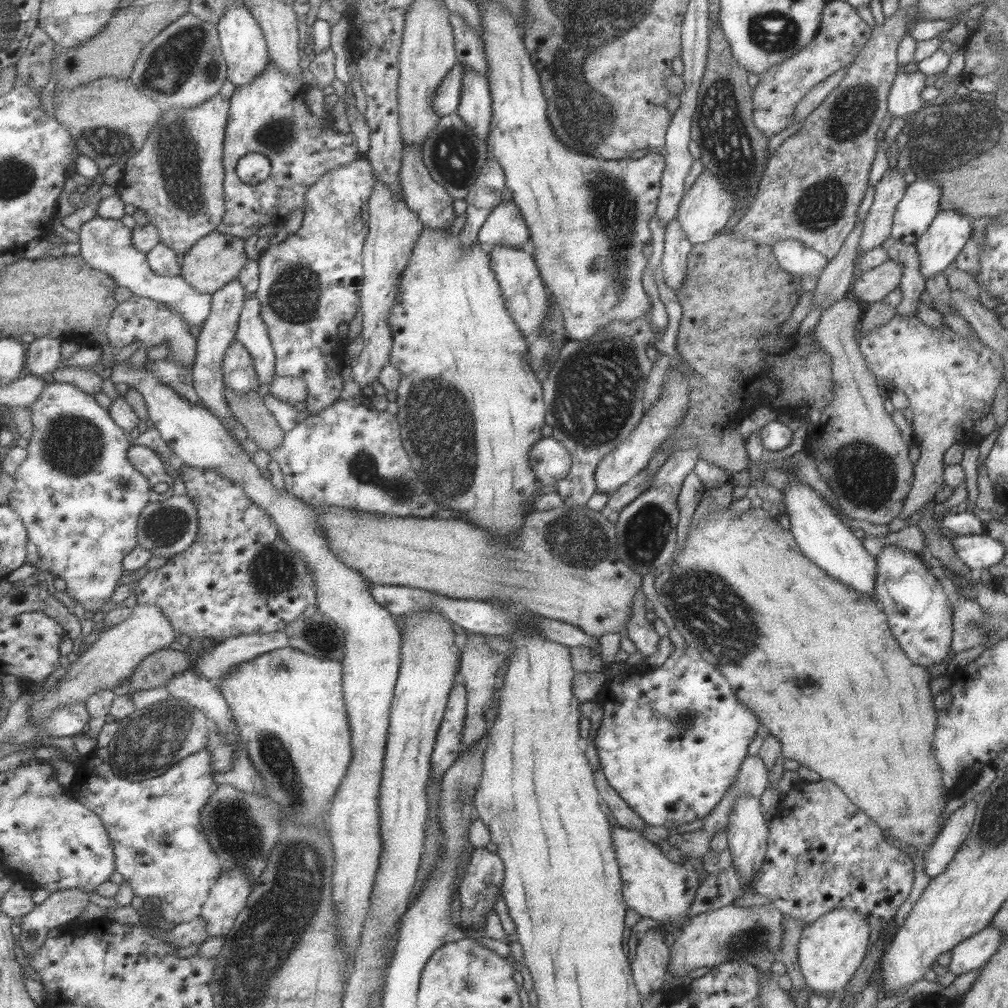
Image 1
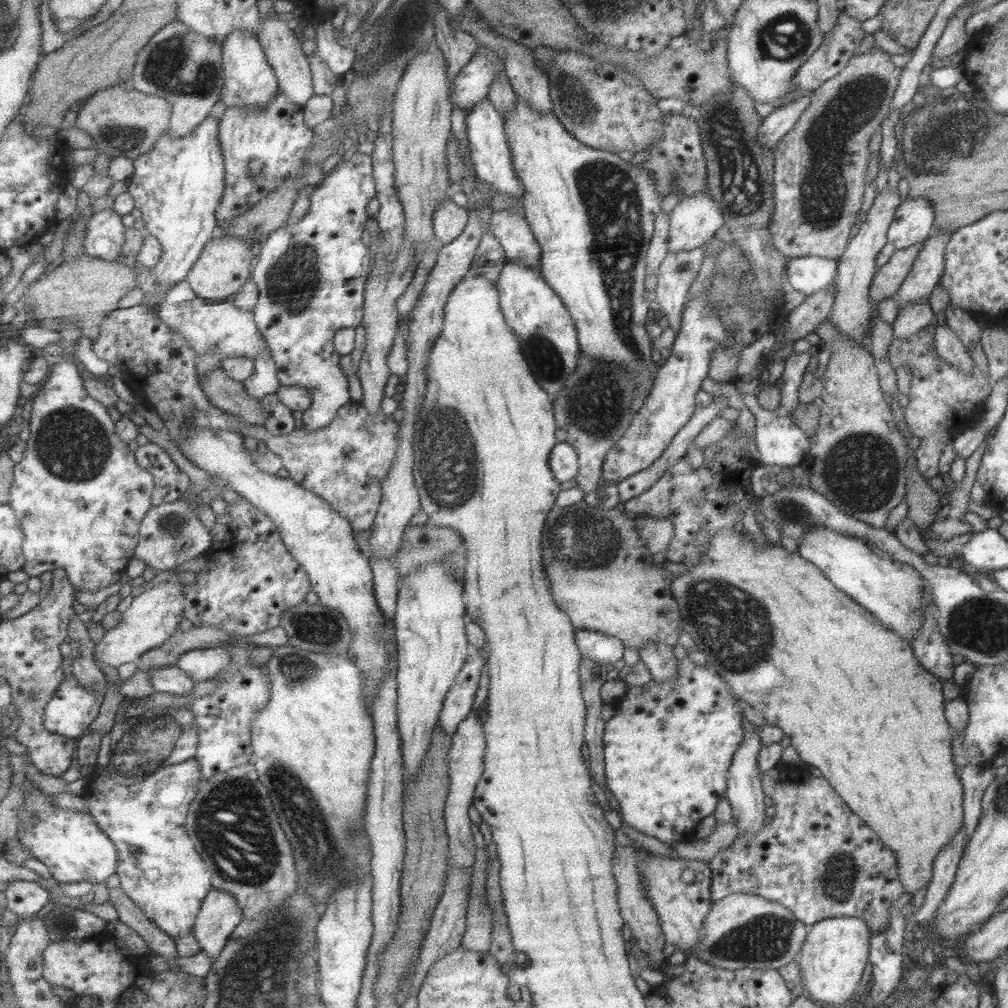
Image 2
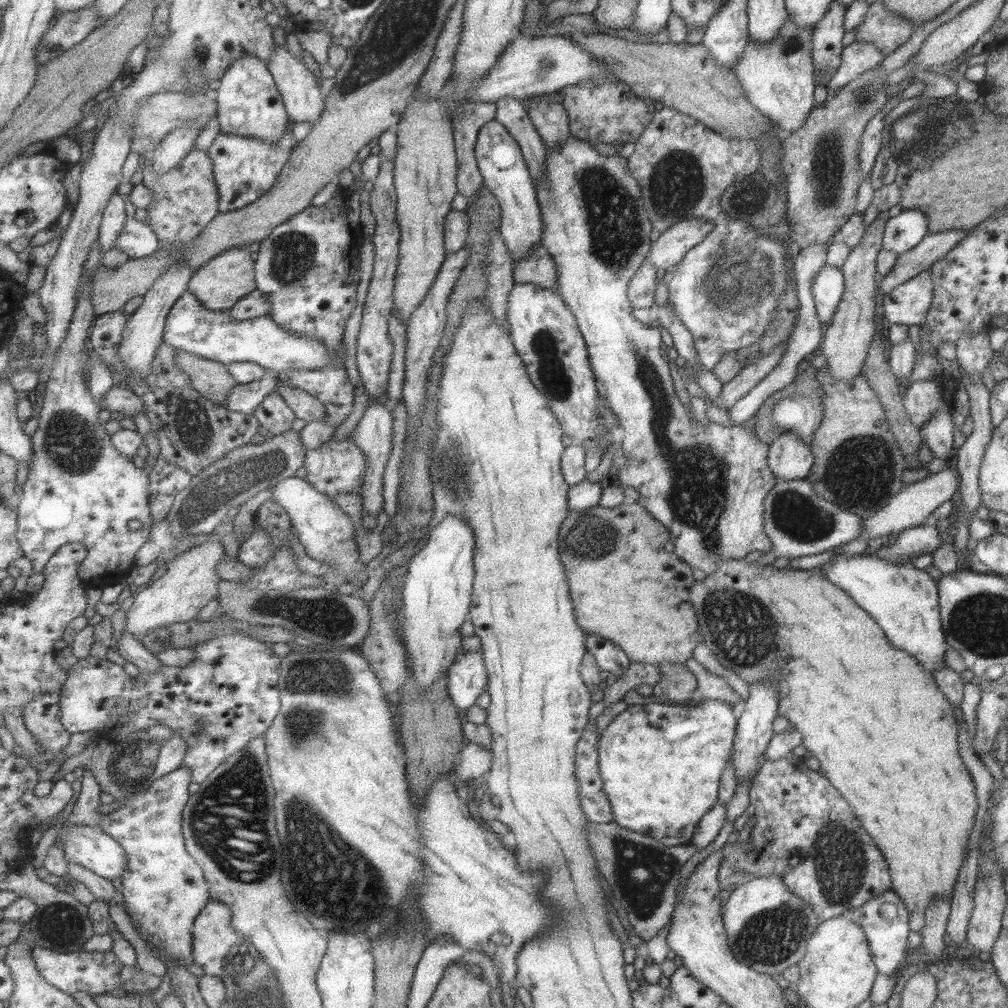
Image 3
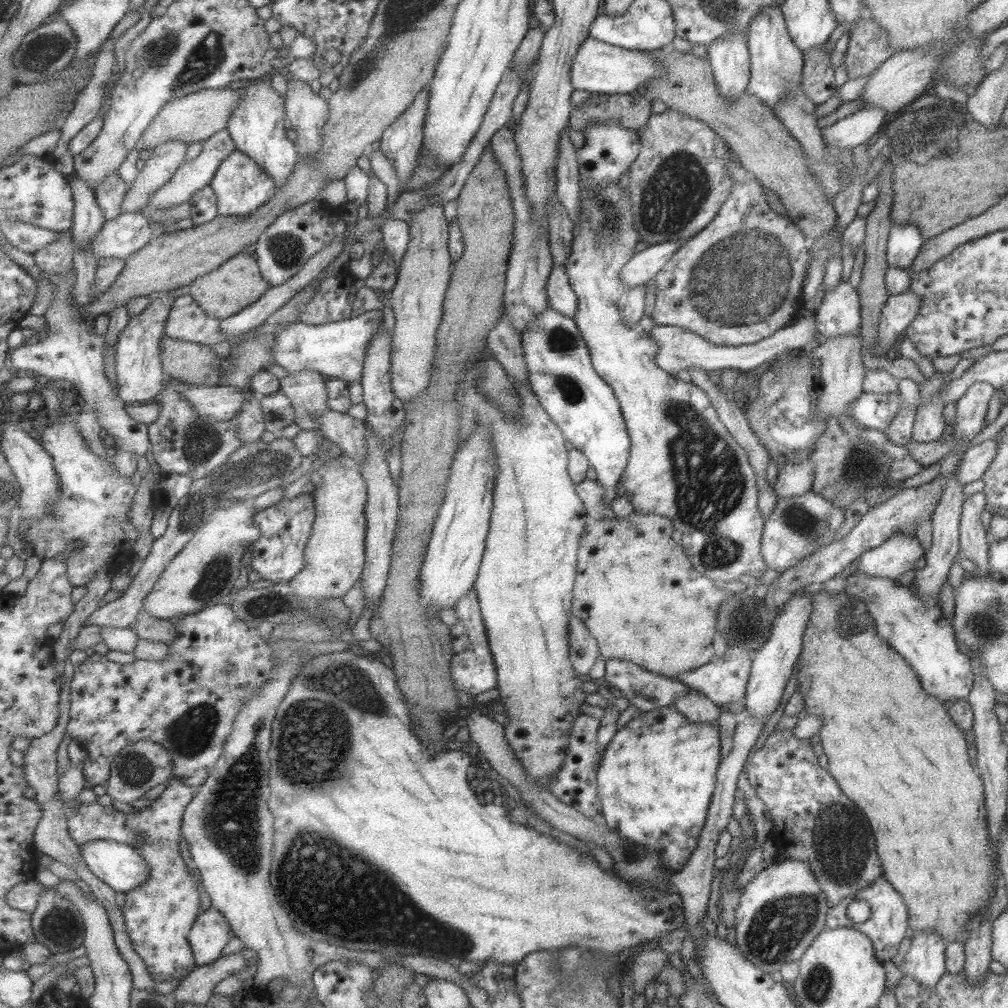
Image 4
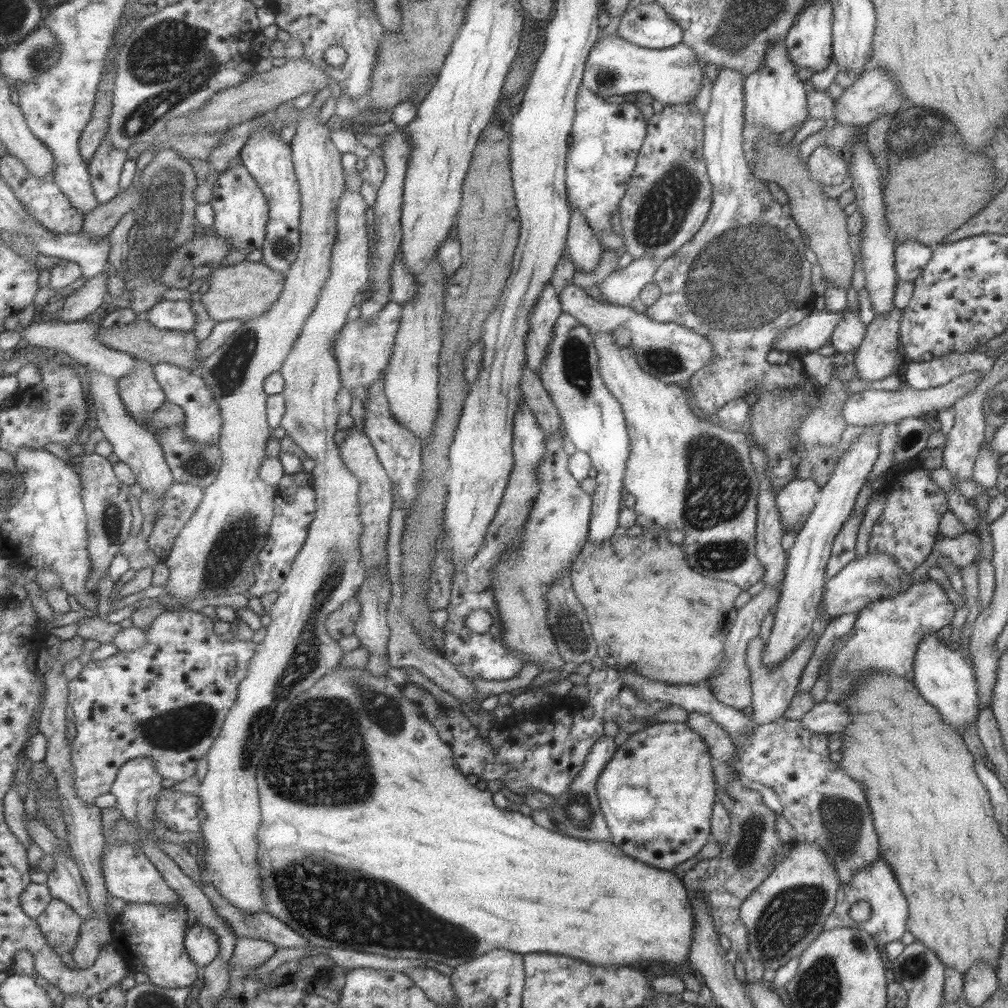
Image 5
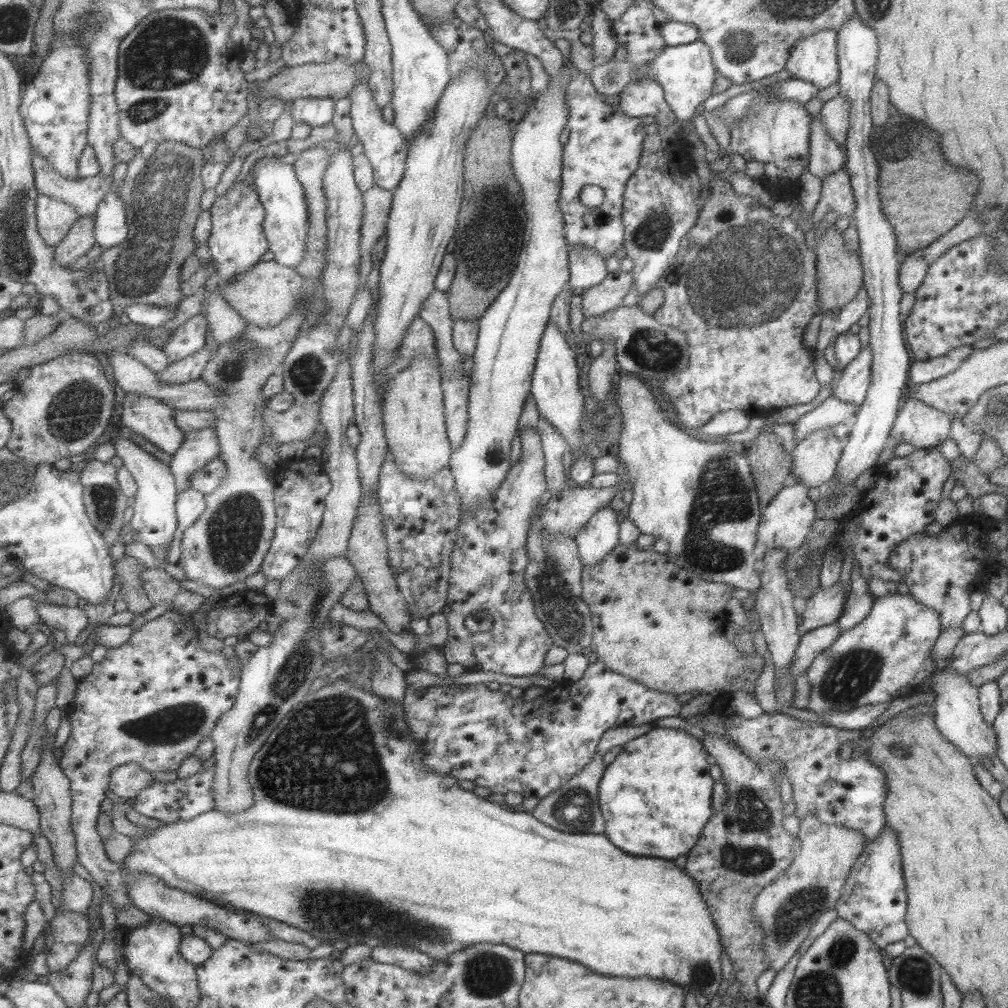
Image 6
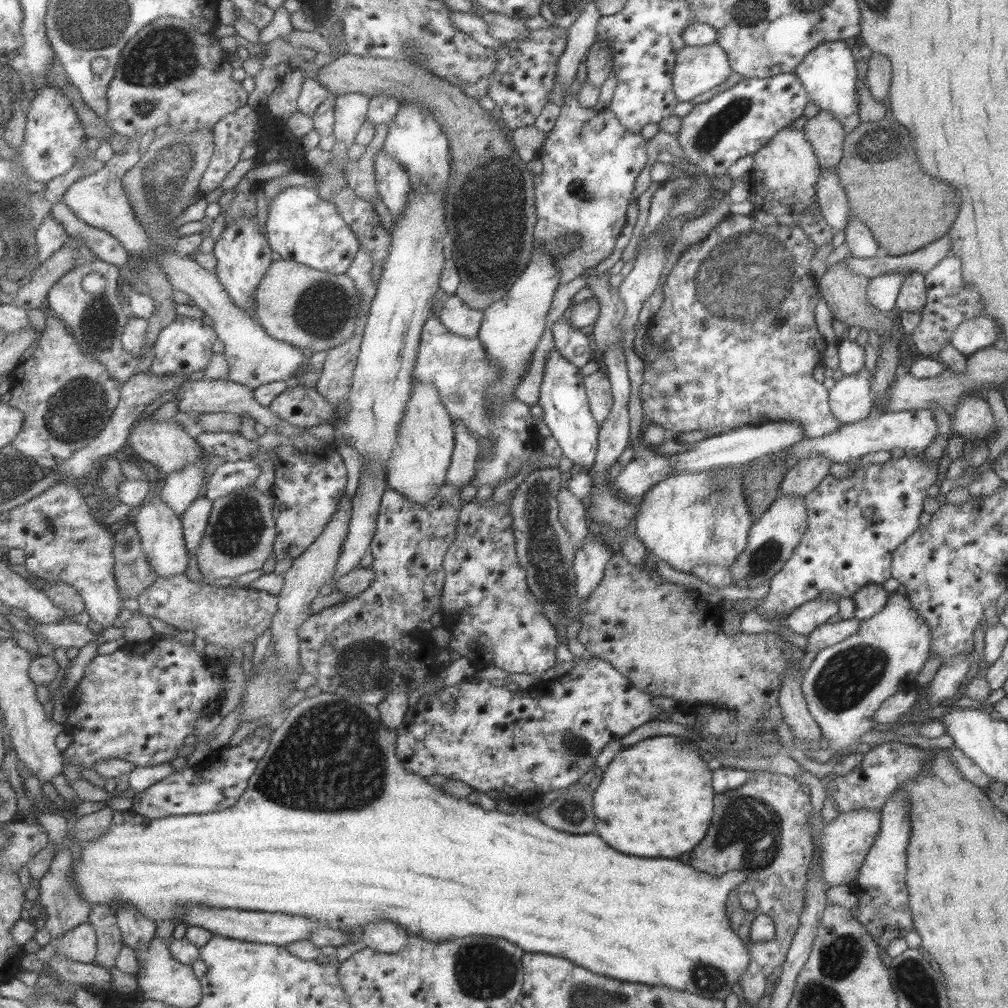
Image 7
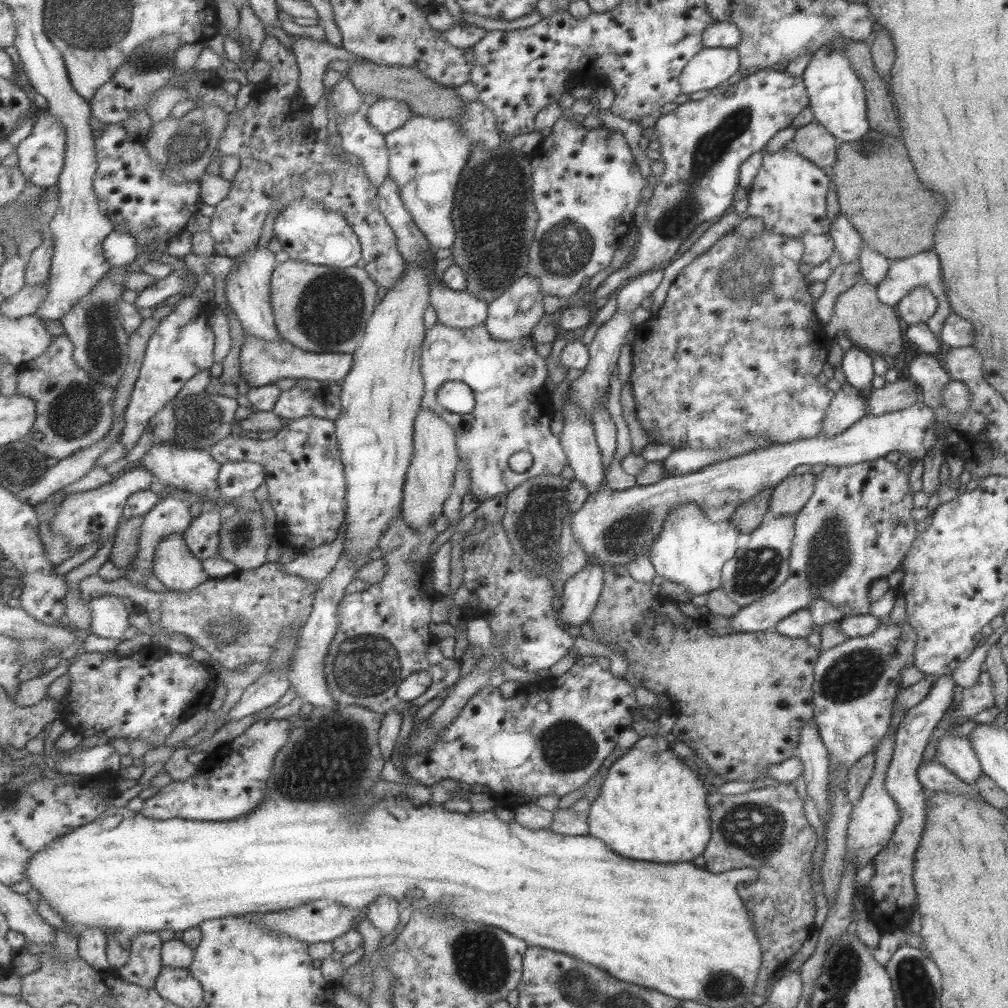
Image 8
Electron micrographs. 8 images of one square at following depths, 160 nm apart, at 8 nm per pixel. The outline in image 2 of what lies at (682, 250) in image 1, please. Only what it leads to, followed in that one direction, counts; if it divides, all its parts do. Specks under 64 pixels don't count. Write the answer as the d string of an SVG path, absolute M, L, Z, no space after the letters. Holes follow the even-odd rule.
M702 248L677 254L667 252L658 268L654 290L655 302L659 304L675 337L681 326L687 292L691 290L691 284L700 270L703 257Z

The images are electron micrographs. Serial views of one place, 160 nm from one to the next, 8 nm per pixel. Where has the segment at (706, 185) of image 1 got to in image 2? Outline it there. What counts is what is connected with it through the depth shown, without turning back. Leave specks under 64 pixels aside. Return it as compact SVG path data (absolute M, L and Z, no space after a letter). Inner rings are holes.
M706 189L679 200L668 215L668 252L675 254L701 248L724 225L721 209Z

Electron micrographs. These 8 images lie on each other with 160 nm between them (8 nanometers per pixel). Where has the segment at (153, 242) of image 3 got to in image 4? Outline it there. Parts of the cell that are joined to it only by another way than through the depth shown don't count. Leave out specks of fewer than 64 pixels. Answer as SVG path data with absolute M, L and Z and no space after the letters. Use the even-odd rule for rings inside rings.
M138 212L121 213L119 218L108 220L102 232L92 240L92 250L99 258L122 258L128 259L132 254L143 250L155 236L151 219Z

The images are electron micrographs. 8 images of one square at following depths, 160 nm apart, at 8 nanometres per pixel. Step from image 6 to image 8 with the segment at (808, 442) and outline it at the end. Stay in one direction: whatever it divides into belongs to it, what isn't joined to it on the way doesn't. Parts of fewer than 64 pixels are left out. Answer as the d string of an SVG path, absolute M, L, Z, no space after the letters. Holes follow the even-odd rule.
M809 470L803 474L789 473L783 480L780 480L773 487L766 517L795 516L812 495L815 477Z

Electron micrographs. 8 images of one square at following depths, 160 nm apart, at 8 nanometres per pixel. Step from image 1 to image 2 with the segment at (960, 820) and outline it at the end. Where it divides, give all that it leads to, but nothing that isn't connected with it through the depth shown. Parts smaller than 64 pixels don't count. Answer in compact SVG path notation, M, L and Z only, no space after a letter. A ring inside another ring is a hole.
M963 826L956 830L948 843L945 843L932 860L931 882L926 888L926 893L921 907L911 917L918 924L926 924L932 917L936 906L943 900L944 894L953 884L957 863L964 849L965 831Z

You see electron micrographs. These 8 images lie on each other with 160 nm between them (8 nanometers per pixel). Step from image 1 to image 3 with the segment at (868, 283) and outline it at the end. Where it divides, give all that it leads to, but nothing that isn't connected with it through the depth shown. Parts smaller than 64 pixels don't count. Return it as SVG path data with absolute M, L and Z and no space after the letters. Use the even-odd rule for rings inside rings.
M966 230L928 232L912 249L896 255L895 266L891 267L889 274L877 277L876 286L881 295L887 295L897 285L907 282L923 270L928 270L955 243L958 243L965 233Z

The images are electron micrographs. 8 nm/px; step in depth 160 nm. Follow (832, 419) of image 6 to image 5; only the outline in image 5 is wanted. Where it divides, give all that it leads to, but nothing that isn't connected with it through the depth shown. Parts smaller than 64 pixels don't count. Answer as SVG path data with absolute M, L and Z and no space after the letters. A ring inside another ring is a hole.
M972 370L952 378L945 384L925 390L911 388L902 379L897 390L862 389L859 392L848 394L843 407L841 407L841 416L846 424L863 427L882 426L908 419L916 420L923 415L931 415L951 409L952 405L978 382L978 378L983 376L985 373L980 370Z

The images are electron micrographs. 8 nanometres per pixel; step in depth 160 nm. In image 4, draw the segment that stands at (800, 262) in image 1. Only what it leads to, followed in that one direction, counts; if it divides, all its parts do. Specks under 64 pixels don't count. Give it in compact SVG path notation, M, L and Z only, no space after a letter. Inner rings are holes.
M840 280L831 290L825 289L821 305L813 319L819 339L835 336L859 336L861 319L858 293L855 288Z

